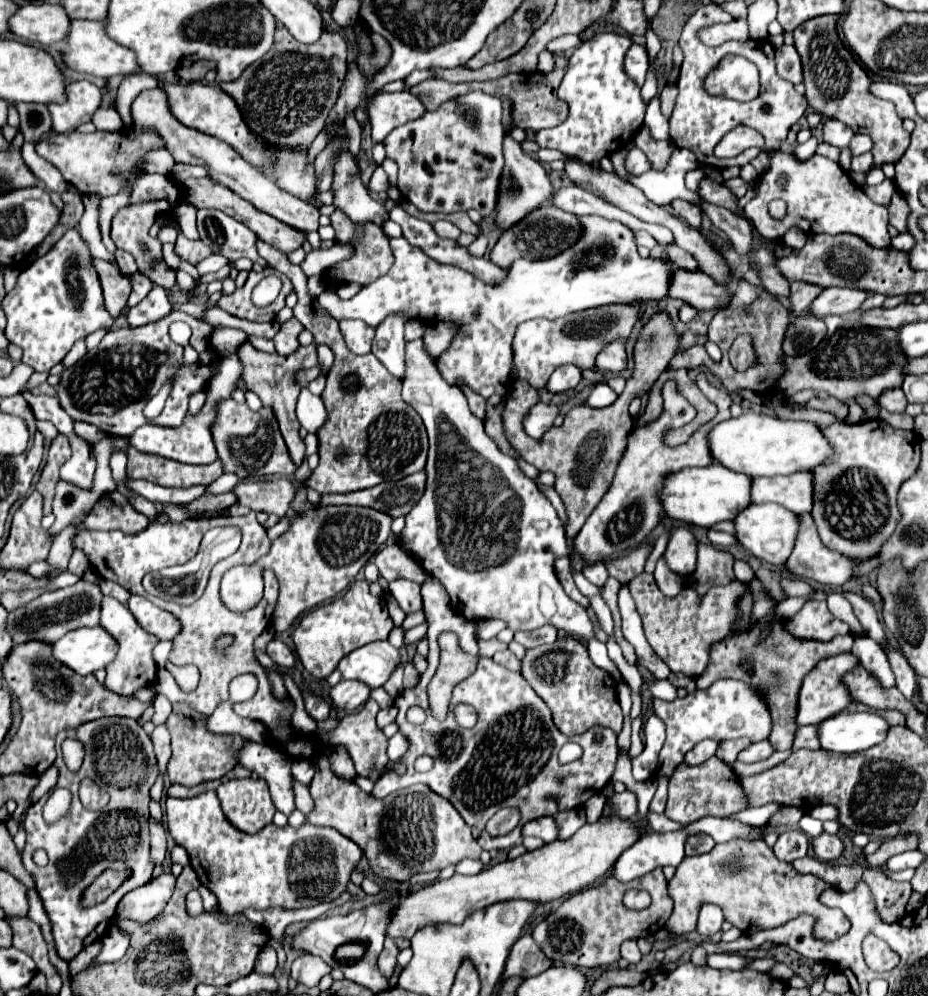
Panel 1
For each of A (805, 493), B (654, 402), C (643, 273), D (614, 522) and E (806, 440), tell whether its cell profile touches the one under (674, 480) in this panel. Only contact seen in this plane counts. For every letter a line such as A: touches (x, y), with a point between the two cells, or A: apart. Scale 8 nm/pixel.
A: touches (750, 490)
B: apart
C: apart
D: touches (673, 473)
E: touches (732, 469)

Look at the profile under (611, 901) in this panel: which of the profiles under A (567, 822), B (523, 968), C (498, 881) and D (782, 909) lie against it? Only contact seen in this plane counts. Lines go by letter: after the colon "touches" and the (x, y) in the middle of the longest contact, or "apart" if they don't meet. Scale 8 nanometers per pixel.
A: apart
B: touches (541, 949)
C: touches (579, 891)
D: touches (672, 901)

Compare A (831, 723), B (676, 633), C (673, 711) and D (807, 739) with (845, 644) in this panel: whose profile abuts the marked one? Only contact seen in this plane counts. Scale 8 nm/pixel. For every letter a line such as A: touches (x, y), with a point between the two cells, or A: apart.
A: apart
B: touches (727, 635)
C: touches (754, 687)
D: touches (793, 737)

